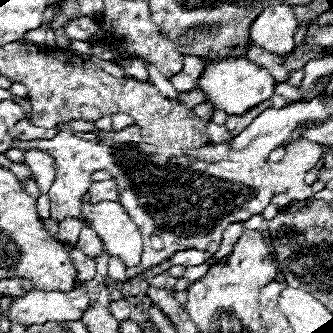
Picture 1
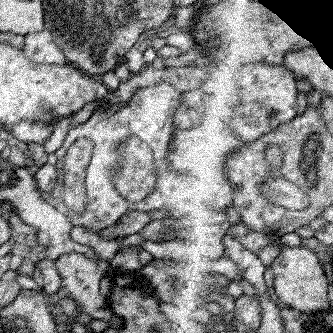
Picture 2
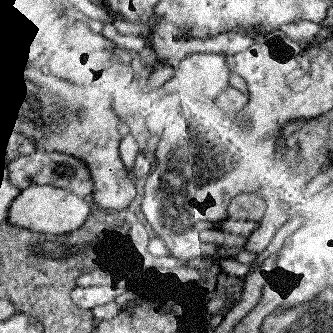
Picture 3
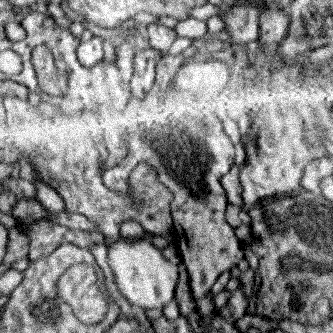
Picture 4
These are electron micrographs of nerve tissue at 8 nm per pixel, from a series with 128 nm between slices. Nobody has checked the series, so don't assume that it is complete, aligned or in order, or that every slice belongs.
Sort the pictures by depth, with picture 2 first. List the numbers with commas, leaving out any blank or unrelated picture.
2, 4, 1, 3

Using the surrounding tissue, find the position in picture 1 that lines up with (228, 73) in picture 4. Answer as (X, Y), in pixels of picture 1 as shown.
(139, 269)

